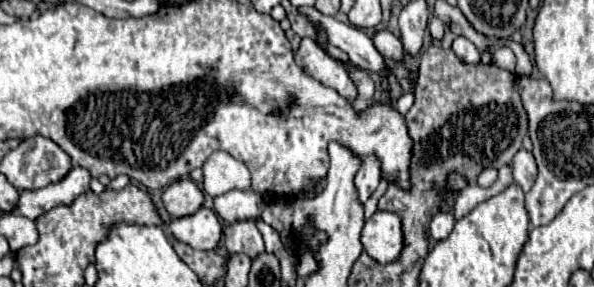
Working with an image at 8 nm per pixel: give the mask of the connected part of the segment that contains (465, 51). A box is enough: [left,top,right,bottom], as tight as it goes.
[453,37,481,63]

